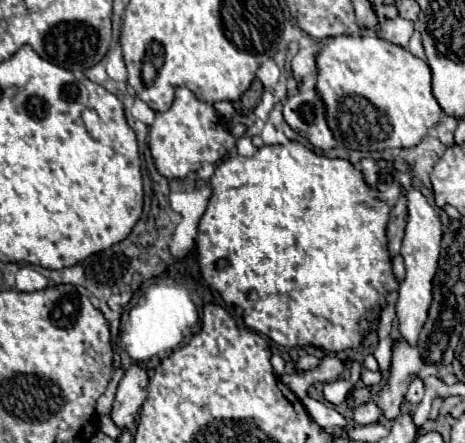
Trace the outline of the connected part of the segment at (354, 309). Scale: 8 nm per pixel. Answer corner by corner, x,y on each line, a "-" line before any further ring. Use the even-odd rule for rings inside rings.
287,142
287,144
275,144
275,146
261,146
257,154
251,158
233,156
221,162
215,168
215,174
211,176
209,182
213,186
213,196
201,218
199,236
197,236
201,274
207,280
207,284
213,286
229,306
241,308
247,328
263,336
269,336
273,342
281,346
301,348
309,344
315,348
323,348
327,352
359,348
365,336
379,322
381,308
387,306
387,294
399,286
399,280
395,278
395,272
393,272
393,256
389,256
389,240
385,236
385,224
389,222
391,210
389,210
389,204
385,204
385,200
381,200
381,196
377,196
377,192
373,192
373,188
365,184
365,176
361,176
361,170
357,170
349,160
327,158
327,156
311,152
299,142

